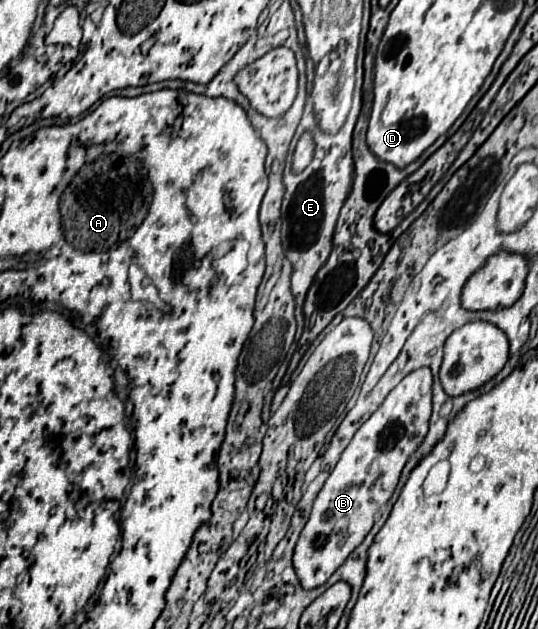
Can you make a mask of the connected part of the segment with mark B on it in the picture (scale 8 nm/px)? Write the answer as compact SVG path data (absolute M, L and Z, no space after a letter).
M428 366L410 372L358 428L318 492L310 518L294 548L294 570L306 590L324 584L334 570L362 544L378 510L392 498L400 472L422 444L432 412L432 372Z

